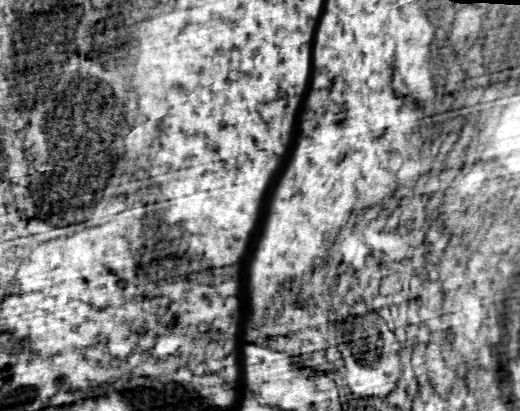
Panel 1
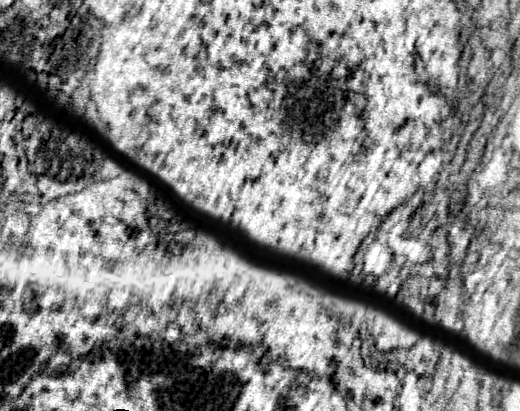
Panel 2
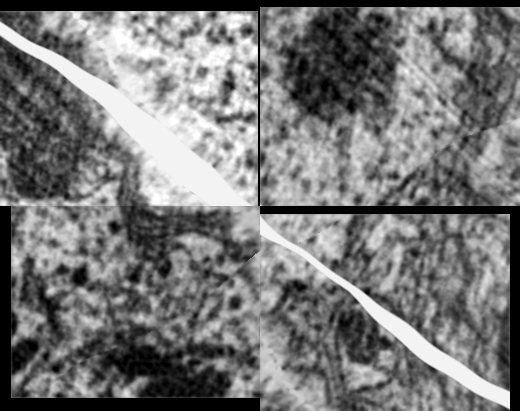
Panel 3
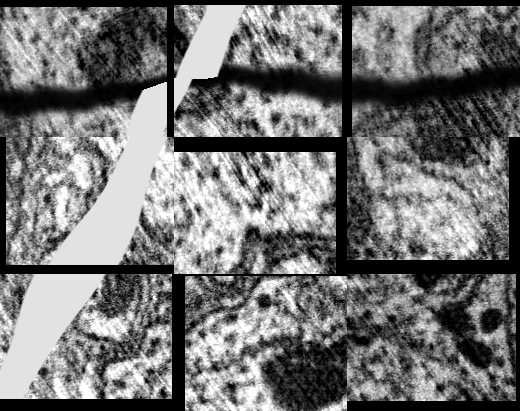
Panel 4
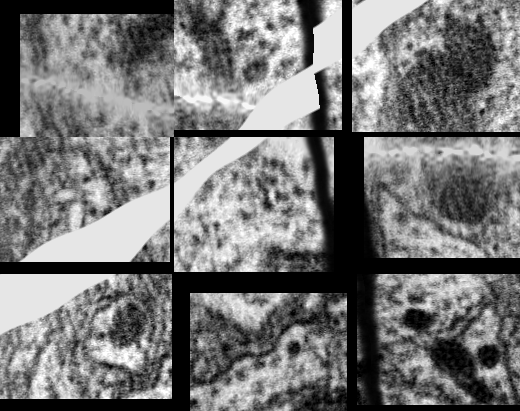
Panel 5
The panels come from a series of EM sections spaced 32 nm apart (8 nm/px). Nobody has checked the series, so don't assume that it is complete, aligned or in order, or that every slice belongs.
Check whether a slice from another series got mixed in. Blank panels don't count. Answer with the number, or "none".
none

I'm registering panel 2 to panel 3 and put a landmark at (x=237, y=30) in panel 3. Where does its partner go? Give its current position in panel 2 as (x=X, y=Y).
(x=223, y=58)

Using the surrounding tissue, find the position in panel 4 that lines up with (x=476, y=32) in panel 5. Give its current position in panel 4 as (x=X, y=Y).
(x=512, y=49)

